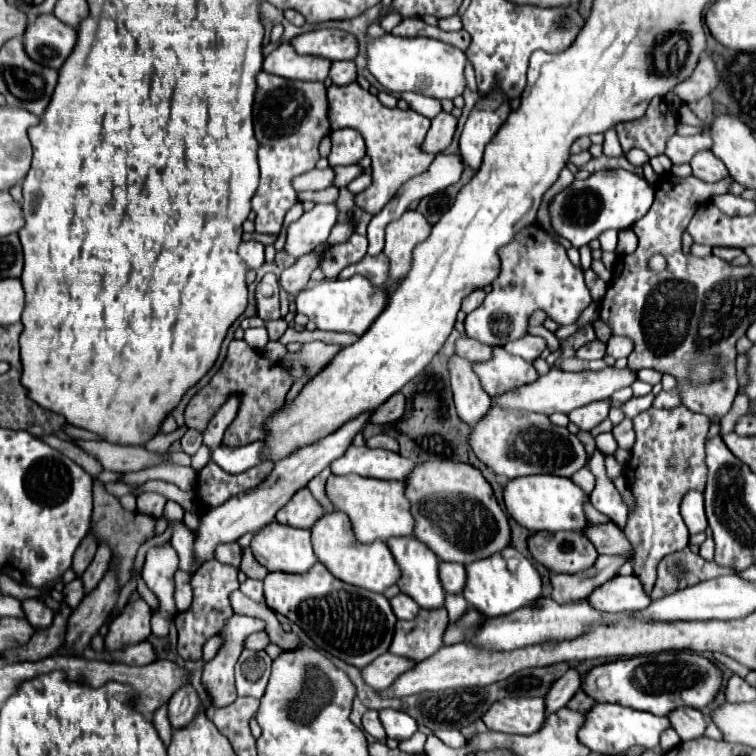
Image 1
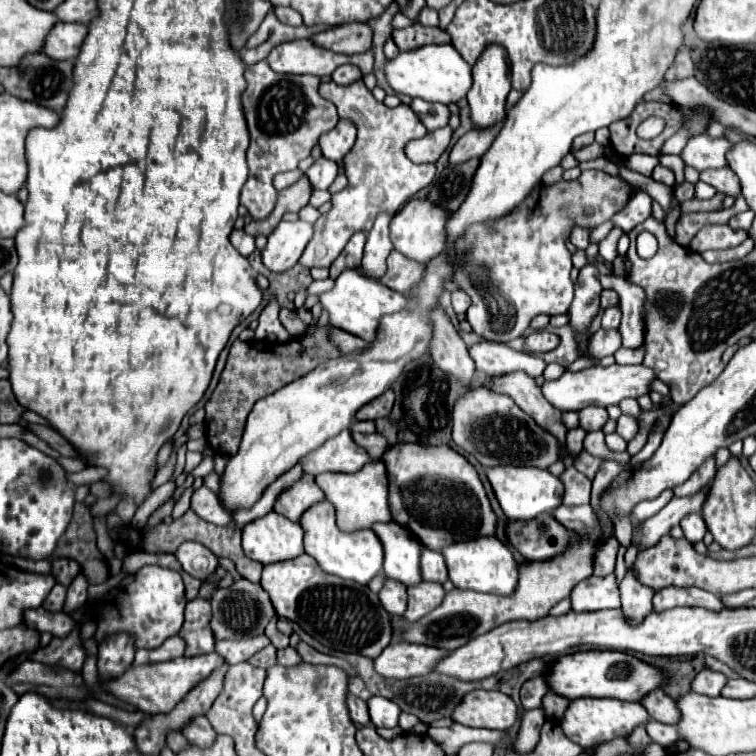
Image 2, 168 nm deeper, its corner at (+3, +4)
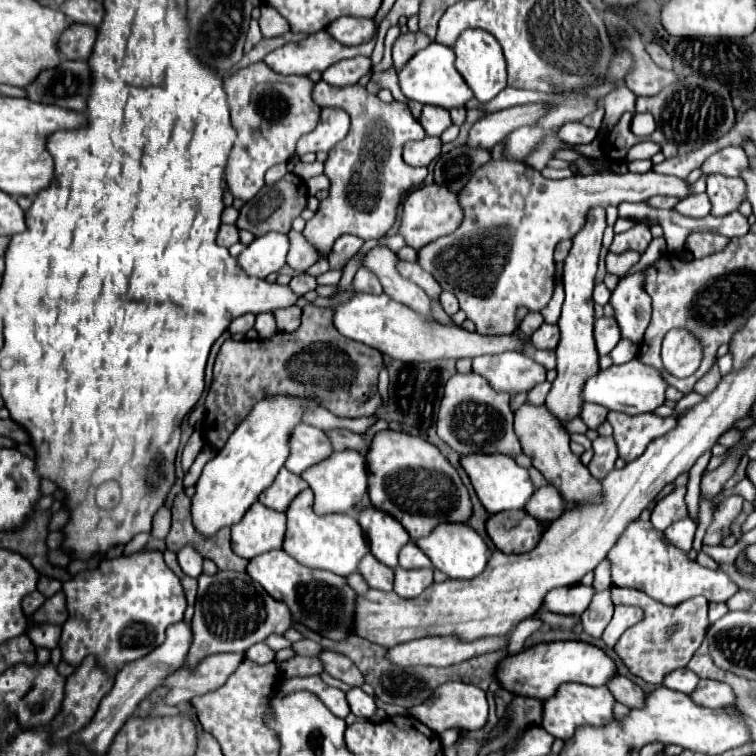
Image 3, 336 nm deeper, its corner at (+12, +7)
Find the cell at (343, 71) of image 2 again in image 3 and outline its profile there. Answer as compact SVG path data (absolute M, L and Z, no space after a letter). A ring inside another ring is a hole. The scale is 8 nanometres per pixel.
M352 57L352 59L344 59L340 63L334 63L332 67L328 67L322 73L322 79L330 85L342 87L342 85L352 85L358 83L360 77L368 75L372 69L372 61L370 57Z

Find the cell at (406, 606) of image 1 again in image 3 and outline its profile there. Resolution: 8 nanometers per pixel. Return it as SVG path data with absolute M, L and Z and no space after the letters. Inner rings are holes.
M372 553L364 555L364 559L360 561L360 567L358 567L358 573L364 577L364 581L372 589L392 591L392 587L394 587L394 571L390 567L386 567L384 563L378 563L378 559Z

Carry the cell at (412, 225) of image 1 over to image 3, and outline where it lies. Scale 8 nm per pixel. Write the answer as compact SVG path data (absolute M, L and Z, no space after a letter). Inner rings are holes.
M432 183L432 185L422 185L408 193L406 203L404 203L400 233L404 235L404 239L410 247L420 249L420 247L424 247L424 243L430 243L438 237L444 237L444 235L456 231L460 223L462 223L462 207L458 203L458 193L450 191L444 185Z

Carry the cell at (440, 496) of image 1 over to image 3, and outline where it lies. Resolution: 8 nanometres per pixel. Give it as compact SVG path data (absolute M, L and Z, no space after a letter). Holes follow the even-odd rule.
M378 431L366 453L366 467L372 505L400 521L412 539L428 535L438 523L466 523L472 515L472 503L458 471L438 447L422 437L398 431Z

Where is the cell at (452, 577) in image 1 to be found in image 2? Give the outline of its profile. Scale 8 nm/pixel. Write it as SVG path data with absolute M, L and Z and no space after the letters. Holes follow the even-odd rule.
M423 548L423 552L421 552L421 574L423 574L423 580L427 580L427 582L443 584L449 578L445 558L441 554L429 550L429 548Z

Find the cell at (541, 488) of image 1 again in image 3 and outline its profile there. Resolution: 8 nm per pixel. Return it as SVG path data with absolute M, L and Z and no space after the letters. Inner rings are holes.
M462 455L460 465L468 473L472 487L488 513L522 509L526 505L526 501L532 497L534 485L528 477L528 471L524 467L516 465L516 461L506 455Z

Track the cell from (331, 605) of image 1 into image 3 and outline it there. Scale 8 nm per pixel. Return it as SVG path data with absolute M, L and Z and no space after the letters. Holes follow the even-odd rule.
M274 549L256 555L248 561L246 573L258 581L274 599L288 603L294 621L330 639L344 639L350 635L354 621L354 597L356 593L348 587L346 579L324 569L310 569L290 557L284 549Z

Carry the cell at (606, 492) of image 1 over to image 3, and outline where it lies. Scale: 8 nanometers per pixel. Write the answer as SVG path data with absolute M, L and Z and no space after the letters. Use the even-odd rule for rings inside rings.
M610 589L602 591L602 593L596 593L590 607L580 615L584 631L590 637L596 637L596 639L602 637L606 625L612 619L612 611L614 611L614 607L612 607L612 601L610 601Z

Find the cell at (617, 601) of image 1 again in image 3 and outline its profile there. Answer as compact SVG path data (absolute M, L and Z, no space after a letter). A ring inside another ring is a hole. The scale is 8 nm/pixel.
M572 585L572 587L558 587L544 597L544 609L560 615L582 615L590 601L594 589L586 585Z

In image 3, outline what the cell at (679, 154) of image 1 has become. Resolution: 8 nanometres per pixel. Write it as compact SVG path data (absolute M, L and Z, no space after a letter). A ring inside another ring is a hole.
M726 147L724 151L708 157L708 161L702 165L704 173L720 173L726 177L740 177L746 169L750 169L750 163L744 149L740 147Z

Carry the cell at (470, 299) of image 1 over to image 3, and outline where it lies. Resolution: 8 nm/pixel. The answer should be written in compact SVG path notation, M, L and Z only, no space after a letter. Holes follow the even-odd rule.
M444 291L444 293L440 295L440 305L442 305L442 309L446 311L446 315L450 315L450 317L458 311L458 301L456 301L456 297L454 297L452 293L448 293L448 291Z

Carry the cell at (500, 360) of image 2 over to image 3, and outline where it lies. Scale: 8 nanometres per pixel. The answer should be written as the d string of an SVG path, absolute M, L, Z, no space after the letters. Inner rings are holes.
M482 355L472 361L472 371L488 379L498 393L508 393L510 399L520 393L530 393L534 385L546 381L546 369L526 355Z

